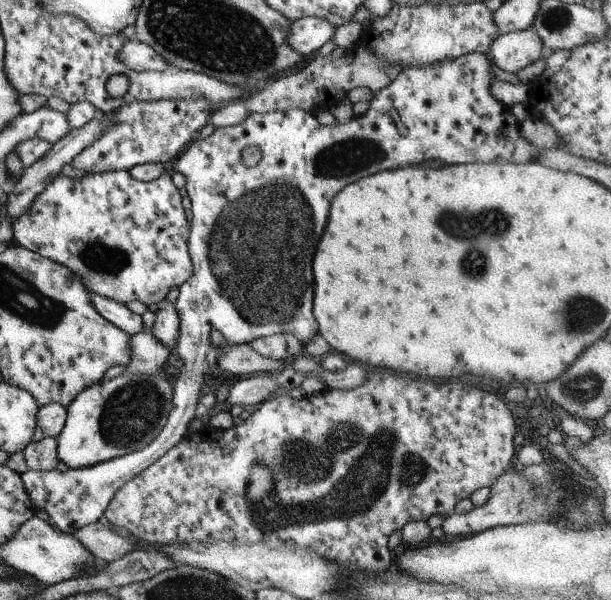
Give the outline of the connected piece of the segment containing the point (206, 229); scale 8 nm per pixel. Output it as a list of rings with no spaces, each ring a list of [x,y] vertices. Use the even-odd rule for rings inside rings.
[[[480,52],[467,53],[454,59],[444,60],[442,63],[427,65],[426,68],[405,67],[404,69],[401,69],[399,74],[397,74],[387,86],[384,86],[381,90],[378,90],[373,94],[367,110],[362,115],[359,115],[358,117],[352,116],[350,121],[343,125],[337,123],[334,126],[318,124],[317,121],[315,121],[314,113],[310,114],[301,109],[289,109],[286,110],[286,112],[275,111],[265,114],[249,113],[239,124],[228,126],[227,128],[216,128],[206,138],[197,138],[194,141],[191,141],[183,149],[183,152],[175,159],[175,164],[173,164],[173,170],[179,172],[179,174],[185,178],[184,188],[191,205],[190,210],[192,218],[191,221],[188,222],[190,227],[186,245],[192,264],[192,273],[182,285],[178,286],[178,296],[174,305],[178,318],[178,335],[173,352],[181,359],[182,366],[180,367],[179,374],[177,374],[174,385],[172,386],[172,407],[167,415],[167,420],[165,421],[163,428],[159,431],[159,434],[157,434],[147,446],[141,448],[141,450],[126,455],[119,455],[118,457],[110,458],[109,460],[80,469],[70,469],[69,467],[63,471],[57,469],[51,469],[50,471],[34,471],[27,469],[26,472],[19,474],[27,496],[32,502],[35,510],[38,508],[45,510],[52,524],[57,526],[62,533],[71,535],[74,533],[74,530],[77,530],[82,526],[88,525],[89,523],[97,523],[97,520],[99,520],[99,517],[107,508],[108,502],[113,498],[115,491],[124,482],[127,482],[136,474],[145,470],[145,468],[151,466],[152,462],[155,462],[160,456],[163,456],[163,454],[165,454],[172,446],[176,446],[179,439],[183,438],[188,432],[189,422],[194,418],[193,411],[195,410],[195,405],[199,399],[199,386],[201,386],[201,383],[208,375],[211,375],[217,370],[216,364],[218,362],[218,357],[220,356],[220,350],[215,345],[212,345],[212,342],[210,341],[209,330],[211,330],[211,328],[219,330],[225,345],[247,344],[256,338],[271,336],[274,334],[293,334],[302,346],[309,343],[311,338],[313,338],[313,335],[318,332],[318,326],[316,325],[312,313],[311,298],[313,298],[313,295],[311,292],[313,292],[313,276],[311,276],[311,256],[313,256],[313,252],[315,252],[318,239],[325,230],[330,200],[344,186],[354,183],[360,178],[384,171],[385,169],[393,170],[395,167],[411,166],[413,164],[421,164],[423,166],[502,162],[527,164],[535,161],[539,149],[536,146],[533,146],[520,133],[519,122],[515,119],[514,115],[510,114],[510,106],[501,104],[490,93],[489,87],[493,79],[494,74],[491,69],[489,58],[484,53]],[[249,146],[257,146],[261,151],[261,158],[259,158],[259,161],[253,167],[245,166],[241,161],[241,150],[243,150],[243,148],[249,148]]]

